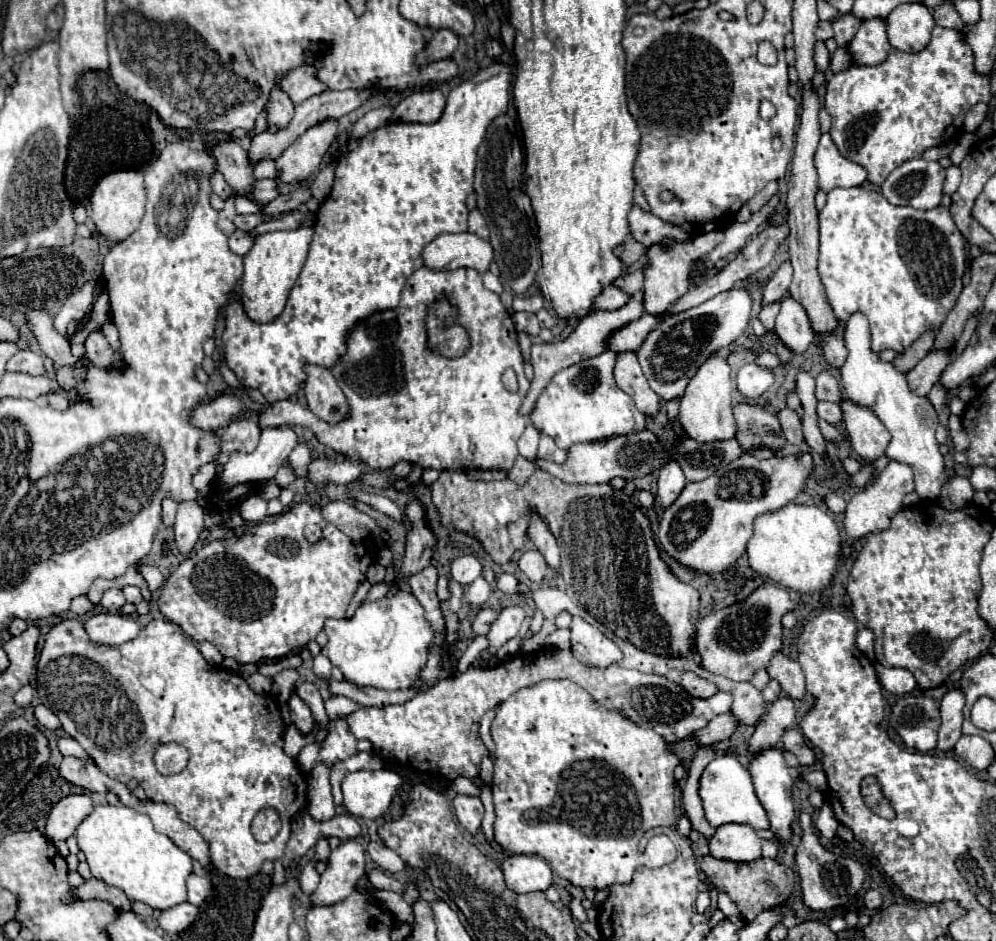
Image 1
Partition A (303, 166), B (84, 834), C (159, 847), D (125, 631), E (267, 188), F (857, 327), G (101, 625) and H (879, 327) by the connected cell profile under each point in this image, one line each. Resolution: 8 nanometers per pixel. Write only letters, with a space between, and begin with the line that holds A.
A
B C
D G
E
F
H

